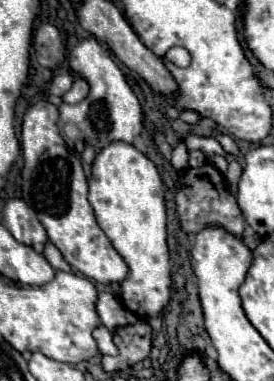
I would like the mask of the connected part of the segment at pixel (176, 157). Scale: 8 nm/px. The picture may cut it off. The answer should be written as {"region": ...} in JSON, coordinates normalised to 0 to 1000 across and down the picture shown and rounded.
{"region":[[[653,375],[653,381],[631,391],[631,417],[624,417],[631,438],[639,438],[646,449],[668,449],[668,444],[682,444],[682,417],[690,417],[682,381],[675,381],[675,375]]]}

